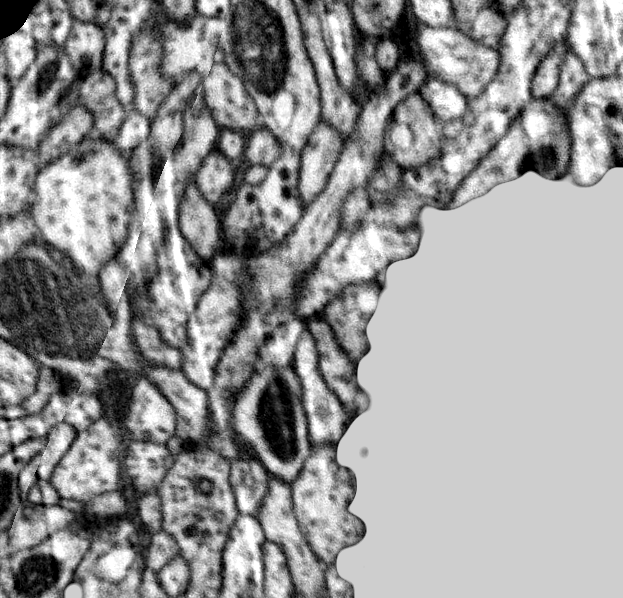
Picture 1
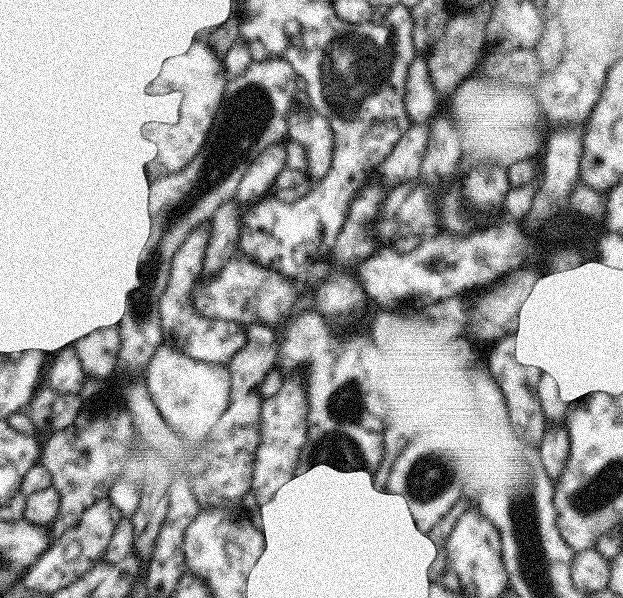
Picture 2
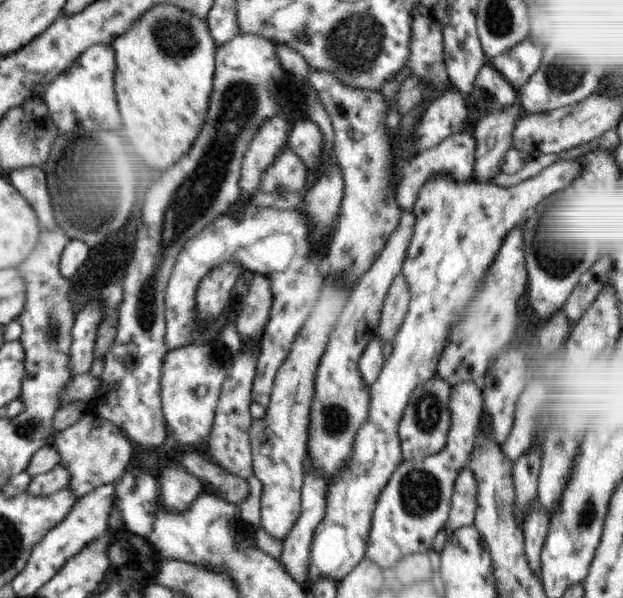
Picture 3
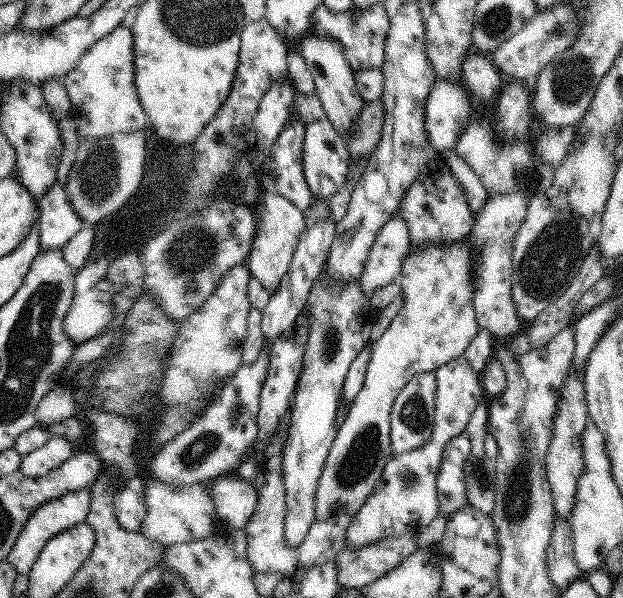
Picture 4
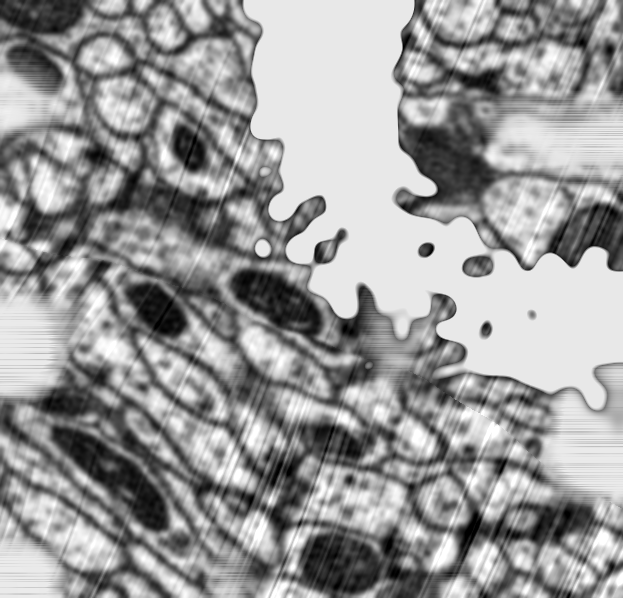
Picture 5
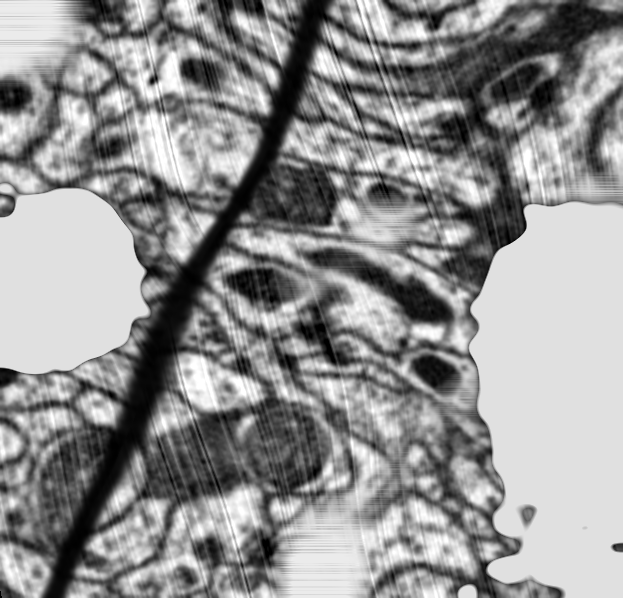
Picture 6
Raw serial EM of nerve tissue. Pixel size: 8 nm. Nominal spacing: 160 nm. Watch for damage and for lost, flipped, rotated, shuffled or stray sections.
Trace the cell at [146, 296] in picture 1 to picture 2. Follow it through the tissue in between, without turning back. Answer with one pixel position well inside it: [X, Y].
[183, 329]

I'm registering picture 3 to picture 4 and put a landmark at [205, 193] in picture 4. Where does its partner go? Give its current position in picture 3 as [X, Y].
[188, 212]

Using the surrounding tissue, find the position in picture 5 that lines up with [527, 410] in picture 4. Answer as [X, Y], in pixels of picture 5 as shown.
[163, 517]

